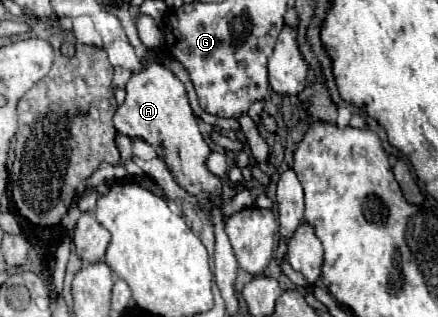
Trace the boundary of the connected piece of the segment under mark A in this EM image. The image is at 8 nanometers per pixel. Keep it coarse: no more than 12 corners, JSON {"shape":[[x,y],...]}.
{"shape":[[155,58],[127,82],[113,124],[145,140],[205,214],[223,180],[185,88]]}

